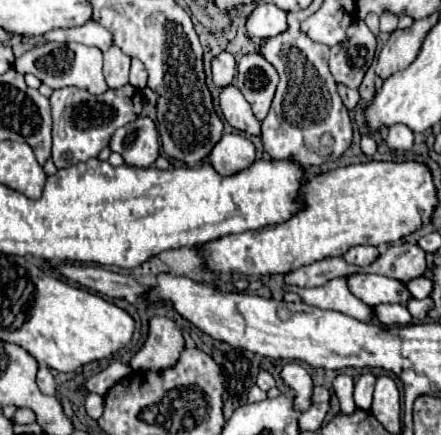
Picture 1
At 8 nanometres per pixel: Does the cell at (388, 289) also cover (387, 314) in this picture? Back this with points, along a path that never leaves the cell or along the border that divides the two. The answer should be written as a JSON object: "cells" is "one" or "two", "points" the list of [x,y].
{"cells":"two","points":[[374,308],[377,307],[377,305],[382,304],[397,304],[406,307]]}

